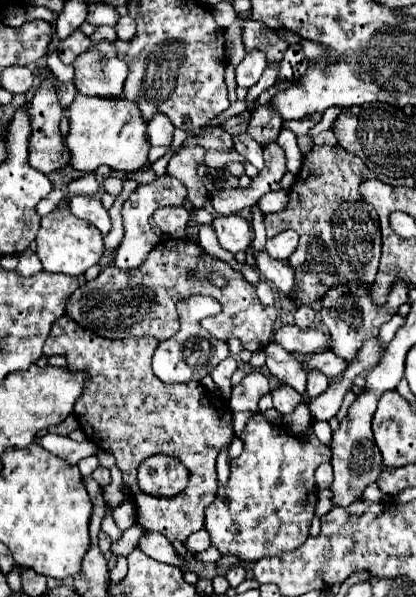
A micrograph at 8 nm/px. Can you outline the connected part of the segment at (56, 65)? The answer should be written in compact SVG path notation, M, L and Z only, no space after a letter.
M56 51L47 54L47 65L60 81L70 81L74 78L73 66L64 64Z

